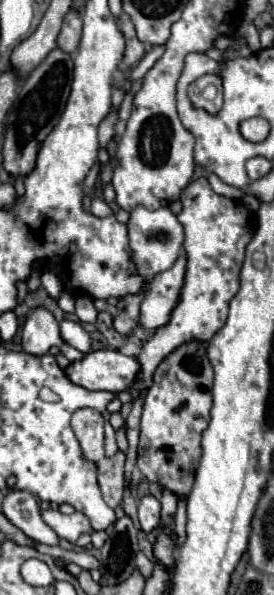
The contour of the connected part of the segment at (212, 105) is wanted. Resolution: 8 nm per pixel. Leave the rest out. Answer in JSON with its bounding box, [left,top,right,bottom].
[188,74,222,114]

